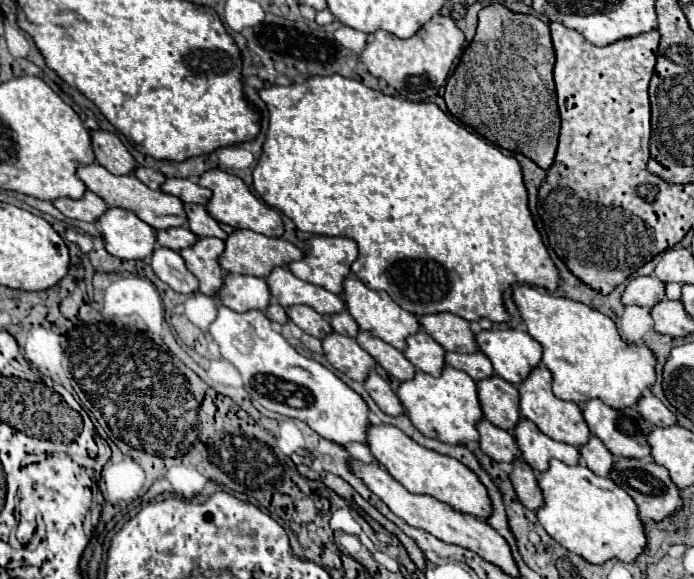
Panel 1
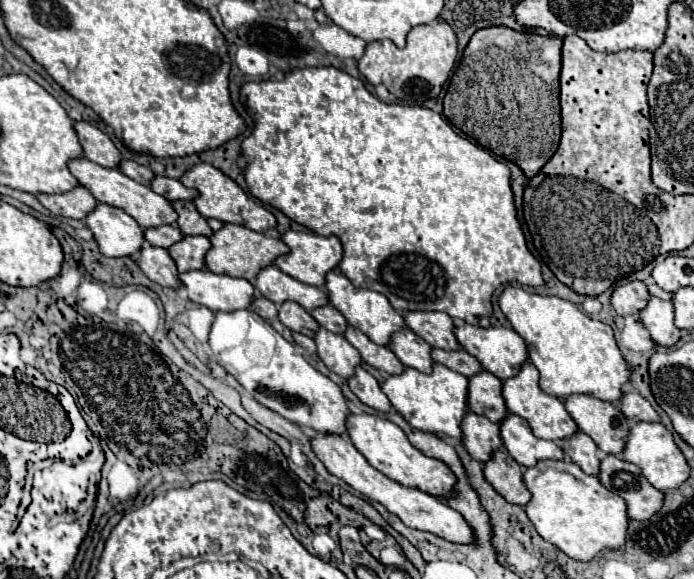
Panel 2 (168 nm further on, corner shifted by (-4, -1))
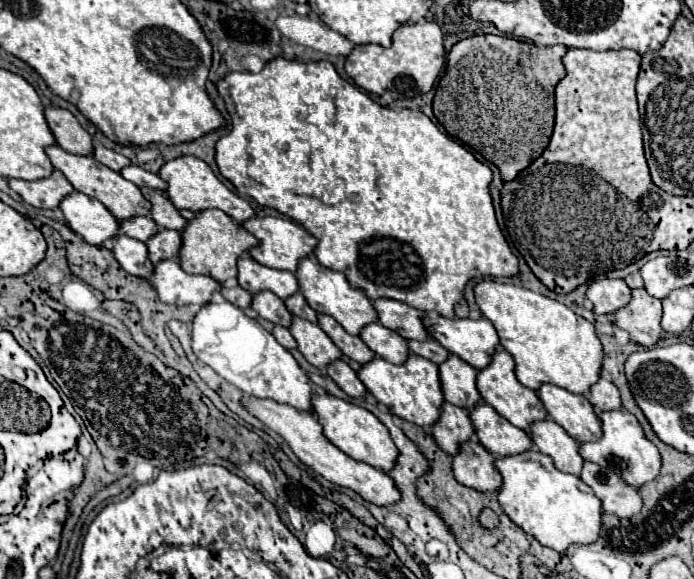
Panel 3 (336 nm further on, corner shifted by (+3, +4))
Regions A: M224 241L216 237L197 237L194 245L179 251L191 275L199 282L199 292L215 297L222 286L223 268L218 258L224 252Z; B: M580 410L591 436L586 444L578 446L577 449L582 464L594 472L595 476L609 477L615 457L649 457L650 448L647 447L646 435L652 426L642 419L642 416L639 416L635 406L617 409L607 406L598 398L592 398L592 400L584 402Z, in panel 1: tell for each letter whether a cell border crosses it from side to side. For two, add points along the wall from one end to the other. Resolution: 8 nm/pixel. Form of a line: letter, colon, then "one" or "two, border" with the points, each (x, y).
A: one
B: two, border (591, 435), (595, 435), (615, 456)

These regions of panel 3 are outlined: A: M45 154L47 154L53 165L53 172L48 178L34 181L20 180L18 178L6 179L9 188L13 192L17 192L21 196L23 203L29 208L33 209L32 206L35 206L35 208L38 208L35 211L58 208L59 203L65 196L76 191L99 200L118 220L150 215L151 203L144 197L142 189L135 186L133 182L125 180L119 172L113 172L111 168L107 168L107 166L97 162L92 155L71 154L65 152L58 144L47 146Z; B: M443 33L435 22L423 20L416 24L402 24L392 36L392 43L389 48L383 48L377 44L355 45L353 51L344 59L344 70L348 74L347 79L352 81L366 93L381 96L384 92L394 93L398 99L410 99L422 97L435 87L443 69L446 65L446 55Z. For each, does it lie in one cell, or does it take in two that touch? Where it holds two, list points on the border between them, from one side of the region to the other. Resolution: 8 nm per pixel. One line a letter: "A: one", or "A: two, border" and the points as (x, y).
A: two, border (53, 169), (58, 169), (74, 190)
B: one

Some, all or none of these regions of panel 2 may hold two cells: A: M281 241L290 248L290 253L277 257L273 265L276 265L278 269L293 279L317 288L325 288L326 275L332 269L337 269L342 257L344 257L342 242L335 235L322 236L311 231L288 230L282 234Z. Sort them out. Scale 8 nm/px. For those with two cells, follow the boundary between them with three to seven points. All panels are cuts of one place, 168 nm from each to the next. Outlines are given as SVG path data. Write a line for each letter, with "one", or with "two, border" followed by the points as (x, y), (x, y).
A: one

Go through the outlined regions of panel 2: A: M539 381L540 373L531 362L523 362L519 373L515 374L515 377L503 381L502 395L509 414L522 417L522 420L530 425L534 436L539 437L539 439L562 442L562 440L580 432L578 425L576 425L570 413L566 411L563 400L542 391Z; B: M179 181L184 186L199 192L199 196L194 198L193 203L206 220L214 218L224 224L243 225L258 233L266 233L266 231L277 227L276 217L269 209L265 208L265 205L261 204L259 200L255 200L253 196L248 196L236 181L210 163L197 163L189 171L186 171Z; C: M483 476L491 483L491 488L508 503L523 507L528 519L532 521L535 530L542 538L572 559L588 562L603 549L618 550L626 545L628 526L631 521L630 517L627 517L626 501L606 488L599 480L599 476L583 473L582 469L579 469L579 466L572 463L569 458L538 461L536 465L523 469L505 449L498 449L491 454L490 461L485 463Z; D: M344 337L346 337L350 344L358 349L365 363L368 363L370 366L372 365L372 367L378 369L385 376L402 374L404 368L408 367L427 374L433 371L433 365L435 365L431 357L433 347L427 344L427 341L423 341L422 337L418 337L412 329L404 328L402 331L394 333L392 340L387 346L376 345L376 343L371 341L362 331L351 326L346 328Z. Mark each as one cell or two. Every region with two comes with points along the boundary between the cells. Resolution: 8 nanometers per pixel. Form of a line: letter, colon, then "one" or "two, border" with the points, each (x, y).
A: one
B: one
C: two, border (524, 469), (522, 479), (530, 492), (530, 497), (523, 508)
D: two, border (386, 346), (395, 356), (405, 367)

